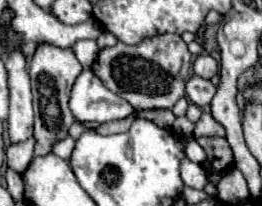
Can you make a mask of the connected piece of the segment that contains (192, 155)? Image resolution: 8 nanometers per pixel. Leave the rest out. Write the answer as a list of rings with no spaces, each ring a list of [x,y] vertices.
[[[190,138],[188,144],[186,144],[186,156],[188,156],[192,162],[198,162],[198,164],[202,164],[202,162],[206,160],[206,152],[202,150],[202,146],[200,146],[194,138]]]

